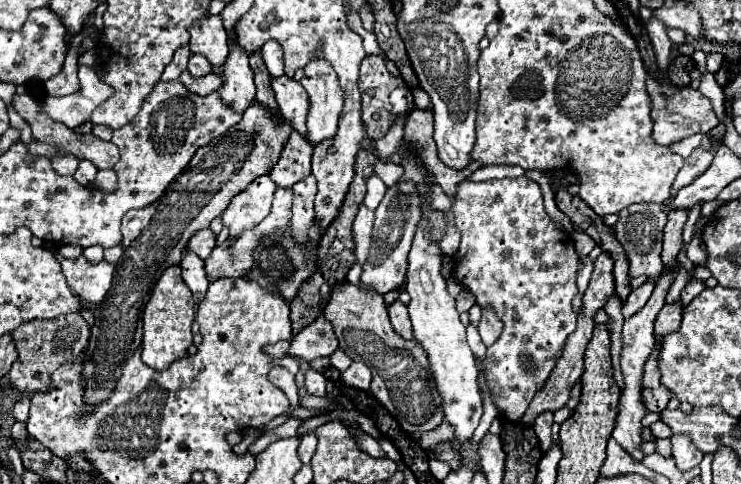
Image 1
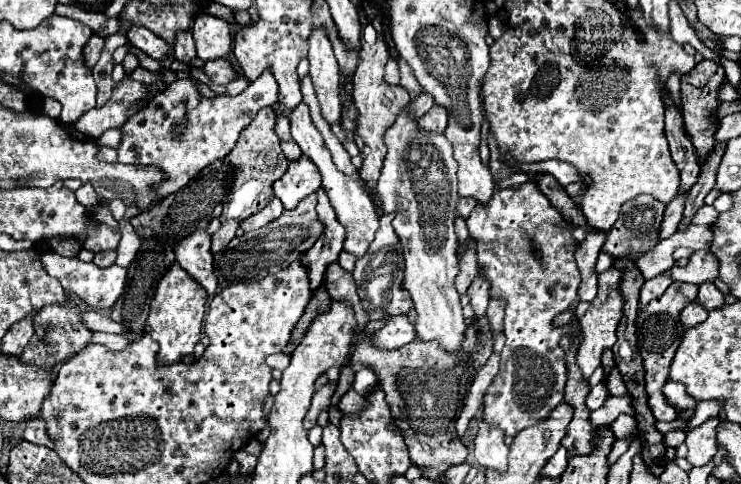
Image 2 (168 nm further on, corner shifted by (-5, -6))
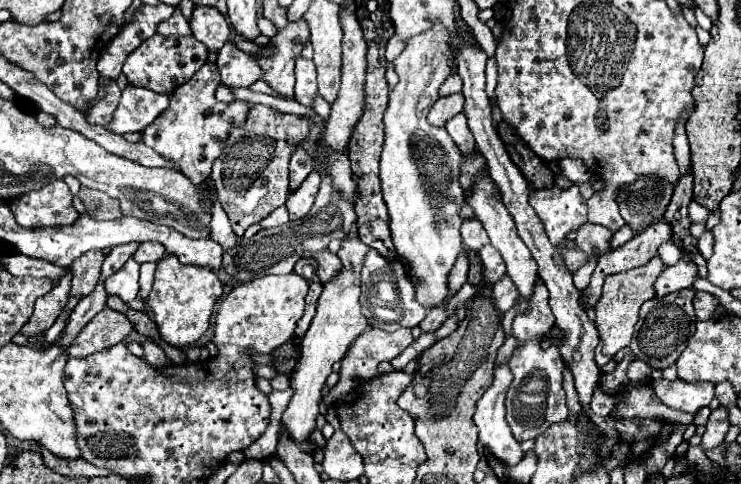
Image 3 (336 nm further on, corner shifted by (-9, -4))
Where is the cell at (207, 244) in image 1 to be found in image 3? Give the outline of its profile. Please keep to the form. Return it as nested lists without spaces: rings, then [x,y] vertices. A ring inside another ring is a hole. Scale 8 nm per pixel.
[[[251,105],[247,121],[231,129],[223,153],[213,163],[211,181],[237,237],[243,237],[249,225],[259,223],[277,207],[285,205],[289,191],[291,149],[305,141],[307,135],[307,117],[279,113],[265,105]]]

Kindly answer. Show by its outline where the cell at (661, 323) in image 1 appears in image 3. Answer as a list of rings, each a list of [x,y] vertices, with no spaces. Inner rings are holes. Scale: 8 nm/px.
[[[695,291],[693,305],[695,305],[697,319],[699,319],[699,321],[705,321],[705,319],[711,319],[713,311],[715,311],[715,309],[717,309],[717,305],[719,305],[719,299],[717,299],[715,295],[711,295],[711,293]]]

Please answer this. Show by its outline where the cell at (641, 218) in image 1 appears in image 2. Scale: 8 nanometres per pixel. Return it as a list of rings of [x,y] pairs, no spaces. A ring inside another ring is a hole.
[[[639,195],[637,199],[627,201],[621,207],[619,219],[617,219],[615,227],[609,231],[609,237],[603,243],[601,251],[609,253],[613,257],[627,257],[631,261],[637,261],[647,251],[657,247],[657,243],[659,243],[659,227],[661,227],[661,221],[663,221],[663,213],[665,213],[665,205],[659,203],[657,199],[653,199],[651,195]]]

